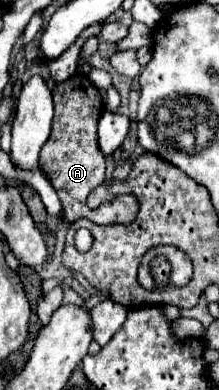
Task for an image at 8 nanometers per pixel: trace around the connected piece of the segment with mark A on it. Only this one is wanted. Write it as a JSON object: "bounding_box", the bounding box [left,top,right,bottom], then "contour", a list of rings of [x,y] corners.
{"bounding_box":[39,75,111,225],"contour":[[[73,75],[71,79],[59,83],[53,91],[53,103],[55,103],[55,117],[53,117],[53,129],[51,129],[51,137],[47,139],[47,143],[41,149],[41,157],[39,157],[39,169],[49,177],[49,181],[53,183],[55,191],[59,193],[59,199],[63,203],[63,215],[67,223],[73,223],[79,217],[85,217],[99,225],[107,225],[111,223],[101,223],[101,219],[95,219],[93,213],[97,210],[89,209],[85,205],[87,195],[105,181],[105,157],[103,153],[99,153],[99,143],[97,143],[97,121],[103,113],[101,107],[101,97],[99,91],[91,85],[91,81],[87,81],[87,77],[83,75]]]}

